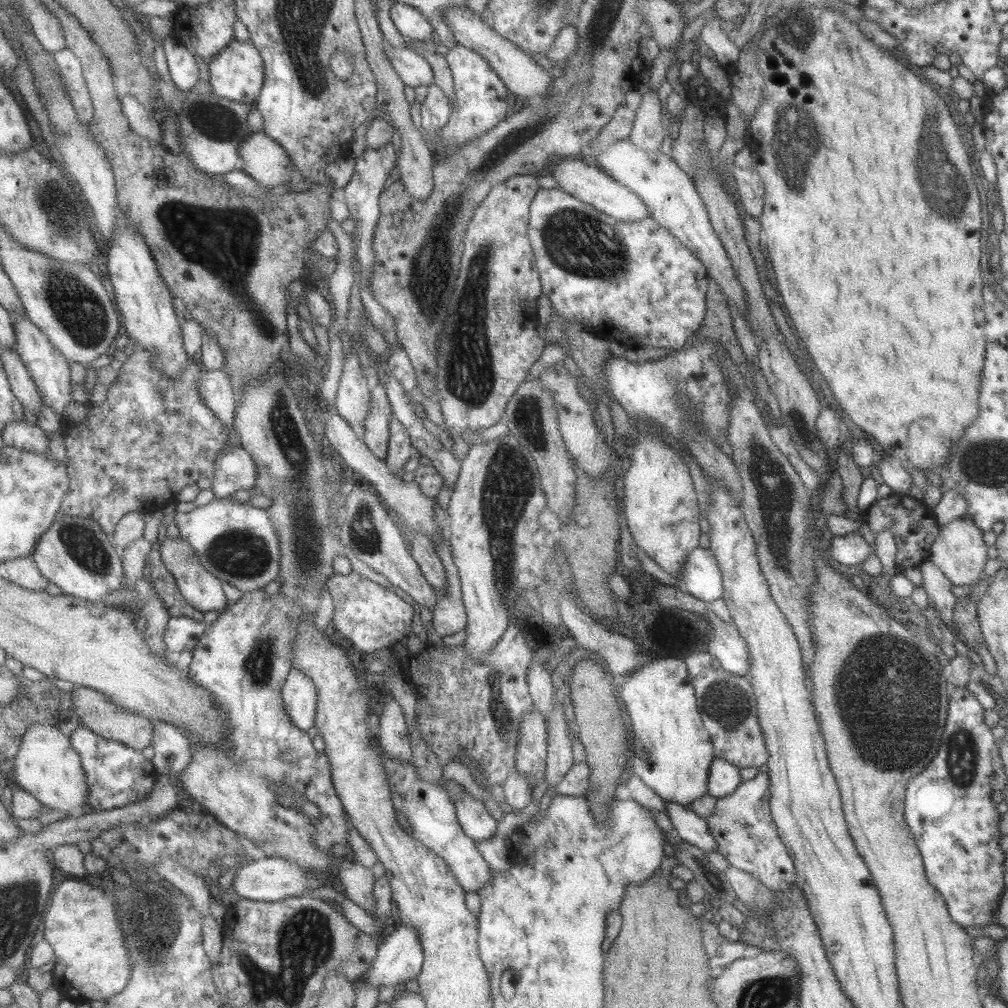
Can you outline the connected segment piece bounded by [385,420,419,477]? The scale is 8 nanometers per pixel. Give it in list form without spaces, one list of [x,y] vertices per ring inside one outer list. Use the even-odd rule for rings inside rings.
[[[399,420],[391,421],[389,446],[389,456],[385,462],[390,466],[394,475],[401,477],[405,462],[419,454],[419,452],[414,447],[407,427]]]

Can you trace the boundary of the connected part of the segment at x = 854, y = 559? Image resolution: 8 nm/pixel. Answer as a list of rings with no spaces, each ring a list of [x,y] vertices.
[[[850,532],[843,536],[834,536],[828,544],[829,556],[835,562],[844,564],[854,571],[874,550],[874,546],[870,547],[856,532]]]

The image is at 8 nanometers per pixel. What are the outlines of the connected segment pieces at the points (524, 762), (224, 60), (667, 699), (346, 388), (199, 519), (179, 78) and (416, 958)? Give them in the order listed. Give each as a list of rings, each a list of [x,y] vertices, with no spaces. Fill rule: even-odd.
[[[538,708],[529,710],[520,727],[517,744],[517,771],[533,785],[546,780],[549,751],[548,722]]]
[[[236,40],[223,48],[216,58],[208,65],[210,78],[208,82],[212,86],[213,94],[228,99],[229,102],[236,100],[245,104],[254,104],[260,98],[264,90],[266,79],[266,66],[264,57],[257,46],[251,41],[237,42]]]
[[[659,658],[646,663],[637,670],[631,669],[621,686],[617,685],[618,695],[628,714],[629,728],[633,732],[632,756],[629,756],[631,774],[637,776],[659,798],[667,803],[689,806],[693,800],[706,794],[709,765],[713,761],[713,746],[709,734],[703,727],[697,710],[693,685],[683,659]]]
[[[357,353],[347,354],[336,407],[349,424],[360,424],[364,428],[372,409],[372,385],[372,381],[363,376]]]
[[[228,496],[215,498],[207,505],[195,507],[186,514],[177,512],[173,516],[179,536],[188,540],[196,549],[201,564],[239,591],[253,592],[264,588],[280,576],[280,542],[267,510]]]
[[[176,37],[162,42],[167,58],[171,82],[184,92],[189,92],[199,82],[199,68],[195,55]]]
[[[412,926],[389,930],[380,942],[372,967],[361,979],[371,988],[405,984],[422,973],[424,950],[420,936]]]

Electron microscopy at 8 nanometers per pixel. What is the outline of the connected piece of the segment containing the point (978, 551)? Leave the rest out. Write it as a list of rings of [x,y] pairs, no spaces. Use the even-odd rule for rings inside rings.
[[[966,517],[939,525],[938,528],[927,560],[935,564],[953,586],[973,586],[978,578],[983,576],[983,565],[987,560],[985,555],[987,546],[981,539],[983,531],[975,527],[975,524]]]

